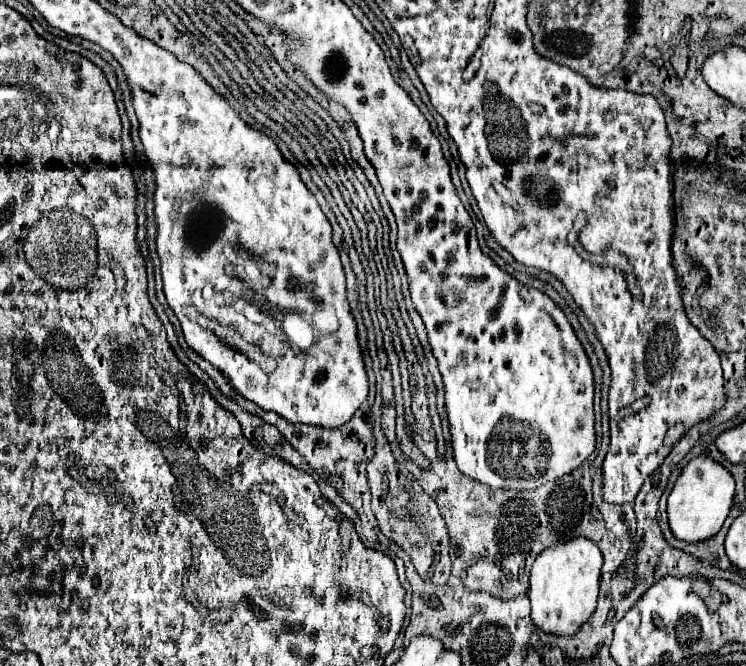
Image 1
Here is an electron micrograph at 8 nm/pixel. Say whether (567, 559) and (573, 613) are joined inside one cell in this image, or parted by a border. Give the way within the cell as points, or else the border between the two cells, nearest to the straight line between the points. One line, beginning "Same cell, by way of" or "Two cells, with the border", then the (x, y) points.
Same cell, by way of (563, 584)

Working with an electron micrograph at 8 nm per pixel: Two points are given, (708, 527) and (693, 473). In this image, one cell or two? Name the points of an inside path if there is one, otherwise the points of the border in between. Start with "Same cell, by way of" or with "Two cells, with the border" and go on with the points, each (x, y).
Same cell, by way of (699, 500)

